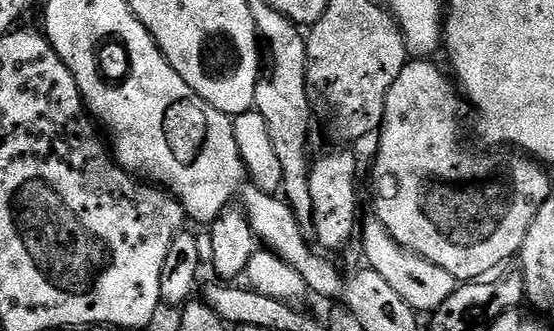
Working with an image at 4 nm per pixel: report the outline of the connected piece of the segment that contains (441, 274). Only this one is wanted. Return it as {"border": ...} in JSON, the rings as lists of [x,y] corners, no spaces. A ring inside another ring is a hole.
{"border":[[[371,219],[366,223],[365,230],[363,229],[364,225],[359,233],[359,241],[361,237],[361,249],[369,260],[366,261],[368,268],[379,271],[385,282],[398,293],[399,299],[407,302],[418,314],[432,314],[433,310],[447,303],[447,299],[457,290],[459,282],[451,275],[451,271],[443,271],[443,267],[402,247],[387,231],[387,227],[383,227],[380,220]]]}

